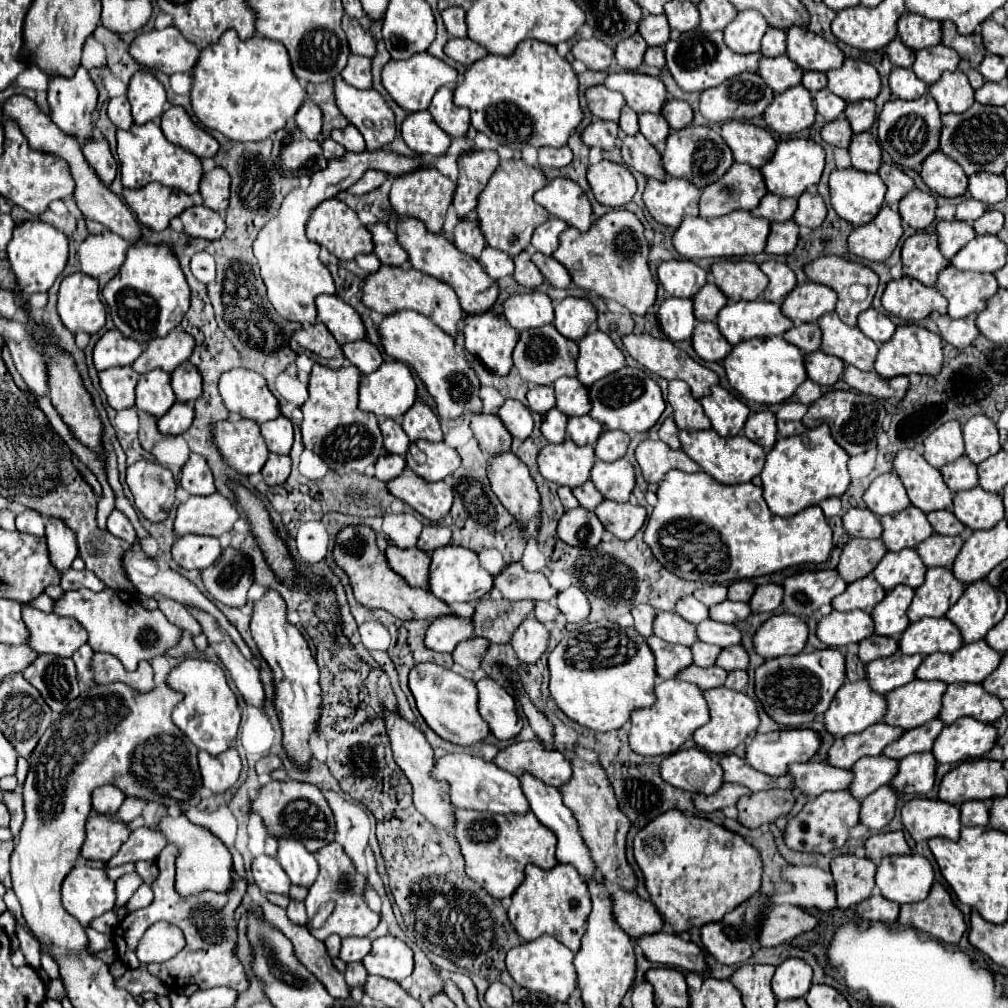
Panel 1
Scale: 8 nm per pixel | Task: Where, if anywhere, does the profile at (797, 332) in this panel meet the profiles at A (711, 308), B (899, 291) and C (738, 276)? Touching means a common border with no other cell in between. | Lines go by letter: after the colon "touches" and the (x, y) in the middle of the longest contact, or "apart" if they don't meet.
A: apart
B: apart
C: apart

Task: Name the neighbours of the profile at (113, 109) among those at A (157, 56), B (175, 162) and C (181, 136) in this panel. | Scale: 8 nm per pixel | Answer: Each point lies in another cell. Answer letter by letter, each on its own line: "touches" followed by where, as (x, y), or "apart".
A: apart
B: touches (125, 129)
C: apart

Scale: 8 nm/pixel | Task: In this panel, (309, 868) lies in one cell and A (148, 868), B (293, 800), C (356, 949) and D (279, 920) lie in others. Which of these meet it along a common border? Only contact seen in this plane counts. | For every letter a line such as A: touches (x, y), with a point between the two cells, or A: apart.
A: apart
B: touches (297, 841)
C: apart
D: apart

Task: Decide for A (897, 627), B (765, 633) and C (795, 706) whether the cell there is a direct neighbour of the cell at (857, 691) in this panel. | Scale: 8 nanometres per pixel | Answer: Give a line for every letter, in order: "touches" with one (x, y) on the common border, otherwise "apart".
A: apart
B: apart
C: touches (829, 705)

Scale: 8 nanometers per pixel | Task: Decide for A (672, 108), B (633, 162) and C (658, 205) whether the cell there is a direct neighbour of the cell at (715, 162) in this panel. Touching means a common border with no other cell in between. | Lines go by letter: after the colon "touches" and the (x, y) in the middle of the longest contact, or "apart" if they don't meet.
A: touches (681, 127)
B: touches (662, 166)
C: touches (685, 180)

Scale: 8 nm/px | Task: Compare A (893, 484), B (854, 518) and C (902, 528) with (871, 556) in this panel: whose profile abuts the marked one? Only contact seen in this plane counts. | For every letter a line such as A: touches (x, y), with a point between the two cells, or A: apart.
A: apart
B: touches (865, 538)
C: touches (884, 544)

